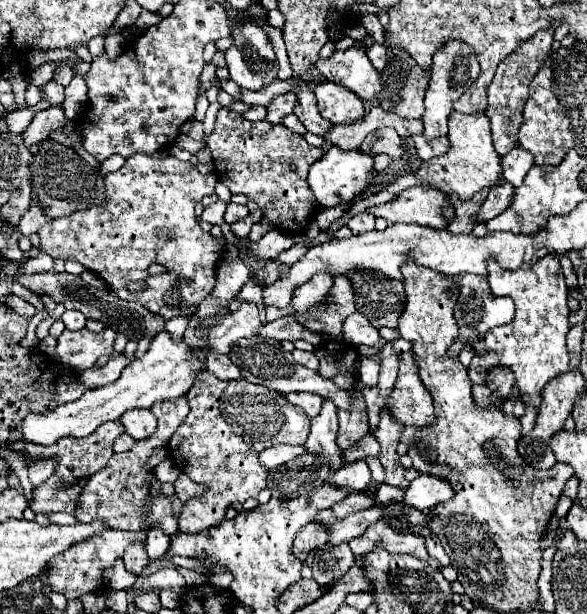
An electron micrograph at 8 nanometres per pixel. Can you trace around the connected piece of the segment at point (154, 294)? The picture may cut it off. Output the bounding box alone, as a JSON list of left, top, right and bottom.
[39,155,225,321]

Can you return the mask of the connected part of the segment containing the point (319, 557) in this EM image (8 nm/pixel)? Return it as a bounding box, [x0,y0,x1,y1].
[305,543,355,585]

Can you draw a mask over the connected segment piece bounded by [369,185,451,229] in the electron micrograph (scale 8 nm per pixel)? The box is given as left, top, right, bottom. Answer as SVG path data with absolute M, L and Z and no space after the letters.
M417 185L405 189L397 199L385 205L371 207L369 213L375 217L383 217L389 223L405 221L405 223L419 223L427 227L447 227L447 221L443 219L441 211L445 205L449 205L449 195L441 193L439 189Z

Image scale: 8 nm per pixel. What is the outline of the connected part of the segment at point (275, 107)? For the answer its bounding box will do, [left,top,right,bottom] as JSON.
[267,93,295,123]

